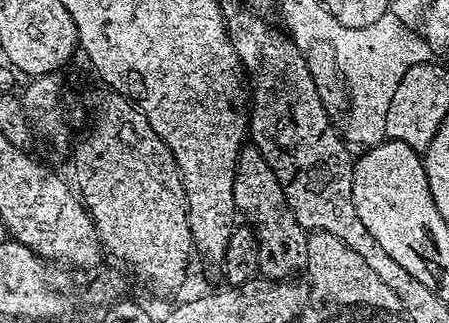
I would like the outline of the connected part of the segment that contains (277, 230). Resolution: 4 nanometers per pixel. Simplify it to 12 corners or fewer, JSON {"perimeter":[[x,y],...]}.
{"perimeter":[[254,144],[235,165],[236,211],[254,227],[259,274],[307,265],[308,231]]}

